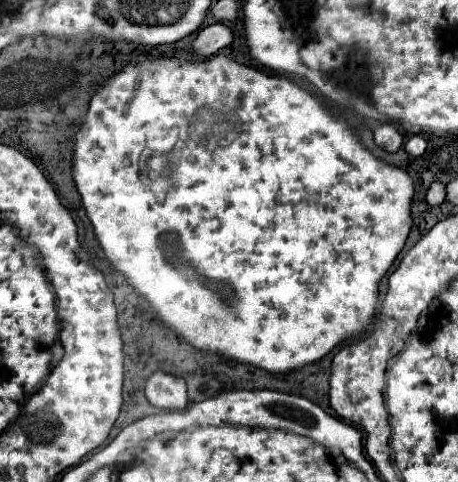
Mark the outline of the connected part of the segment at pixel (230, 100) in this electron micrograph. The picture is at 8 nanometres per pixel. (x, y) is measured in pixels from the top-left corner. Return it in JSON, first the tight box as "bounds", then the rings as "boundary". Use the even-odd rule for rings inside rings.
{"bounds":[73,54,413,374],"boundary":[[[221,54],[203,62],[161,58],[139,66],[127,66],[111,76],[91,98],[83,126],[75,136],[73,178],[95,228],[95,236],[103,248],[101,260],[109,264],[112,275],[121,272],[133,290],[149,302],[155,316],[191,346],[253,364],[273,374],[285,374],[293,368],[317,362],[339,342],[367,328],[375,314],[379,280],[405,246],[413,224],[413,180],[405,170],[375,158],[343,120],[333,118],[329,108],[295,86],[290,79],[241,66]],[[169,152],[179,152],[179,166],[167,166],[163,172],[149,170],[147,162],[153,156]]]}

